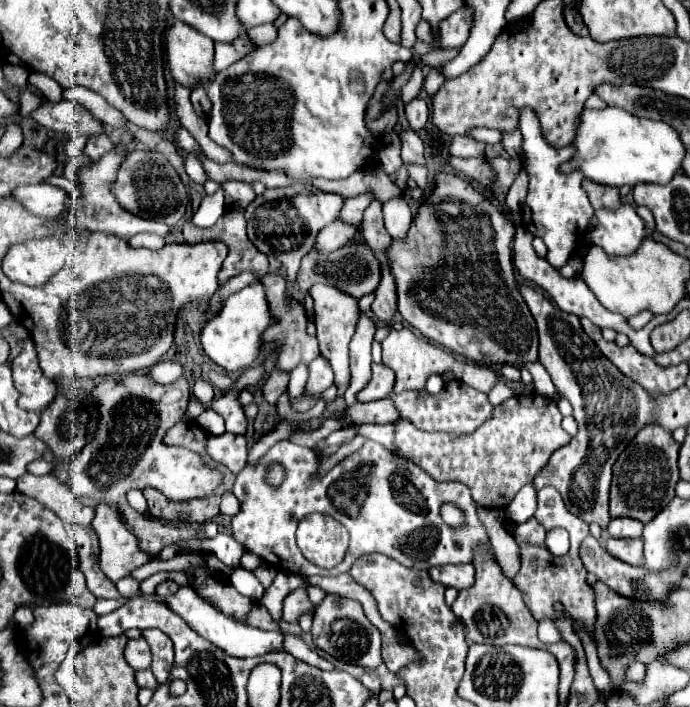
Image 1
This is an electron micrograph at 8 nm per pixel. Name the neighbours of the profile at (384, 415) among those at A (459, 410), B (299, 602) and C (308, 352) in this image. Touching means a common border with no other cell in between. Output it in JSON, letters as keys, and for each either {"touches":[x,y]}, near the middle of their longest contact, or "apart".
{"A":{"touches":[395,406]},"B":"apart","C":"apart"}

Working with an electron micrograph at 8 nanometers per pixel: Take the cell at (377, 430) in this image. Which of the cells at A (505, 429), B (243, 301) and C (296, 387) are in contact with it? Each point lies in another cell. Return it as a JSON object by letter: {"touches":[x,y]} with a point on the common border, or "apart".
{"A":{"touches":[393,436]},"B":"apart","C":"apart"}

